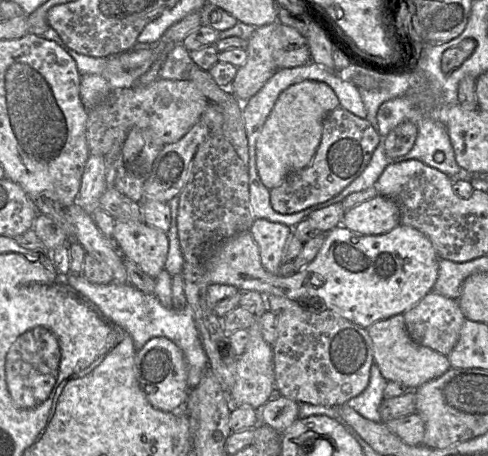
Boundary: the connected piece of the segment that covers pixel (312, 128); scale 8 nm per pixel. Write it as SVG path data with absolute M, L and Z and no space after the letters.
M304 80L279 95L256 142L256 168L265 187L271 190L292 172L310 165L321 142L324 119L339 106L333 89L318 81Z

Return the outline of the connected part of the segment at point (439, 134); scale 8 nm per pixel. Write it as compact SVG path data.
M432 118L417 122L418 134L409 153L394 162L418 160L429 167L439 170L450 178L460 174L462 168L455 160L453 146L446 127Z

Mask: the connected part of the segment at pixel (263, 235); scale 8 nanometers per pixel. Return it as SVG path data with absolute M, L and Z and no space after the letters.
M254 219L249 232L259 248L261 264L271 274L278 274L284 248L293 228L265 219Z

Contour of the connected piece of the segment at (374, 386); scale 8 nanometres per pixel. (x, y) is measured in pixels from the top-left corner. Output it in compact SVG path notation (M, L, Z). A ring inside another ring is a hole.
M373 363L368 386L361 394L351 398L346 404L362 417L373 422L382 422L379 409L384 400L383 393L386 384L387 380L382 376L378 366Z

